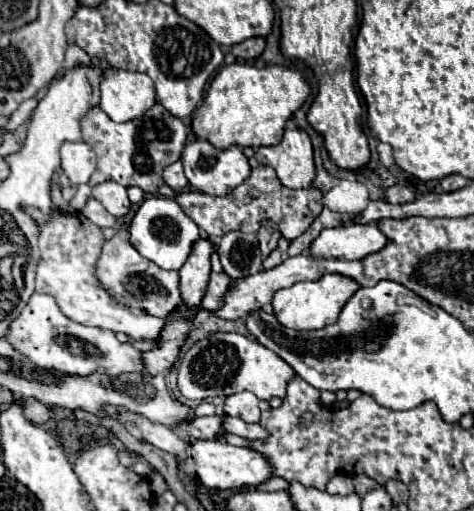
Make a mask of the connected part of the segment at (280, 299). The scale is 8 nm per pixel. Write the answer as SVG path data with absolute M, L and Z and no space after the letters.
M324 274L320 280L296 282L290 288L276 292L272 306L278 322L292 330L316 330L336 322L336 316L344 308L344 304L352 298L352 294L360 288L360 284L342 274Z

